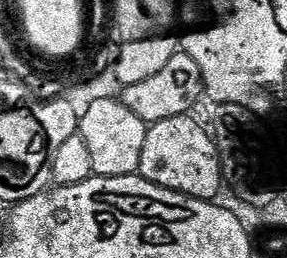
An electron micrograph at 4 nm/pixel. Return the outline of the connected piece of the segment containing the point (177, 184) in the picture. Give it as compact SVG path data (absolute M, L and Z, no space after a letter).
M194 115L177 117L176 119L160 119L160 123L149 126L144 139L144 151L140 154L138 173L148 183L156 183L168 191L176 191L188 195L192 199L213 201L224 188L224 162L220 156L217 141L211 130L206 129L194 118Z

